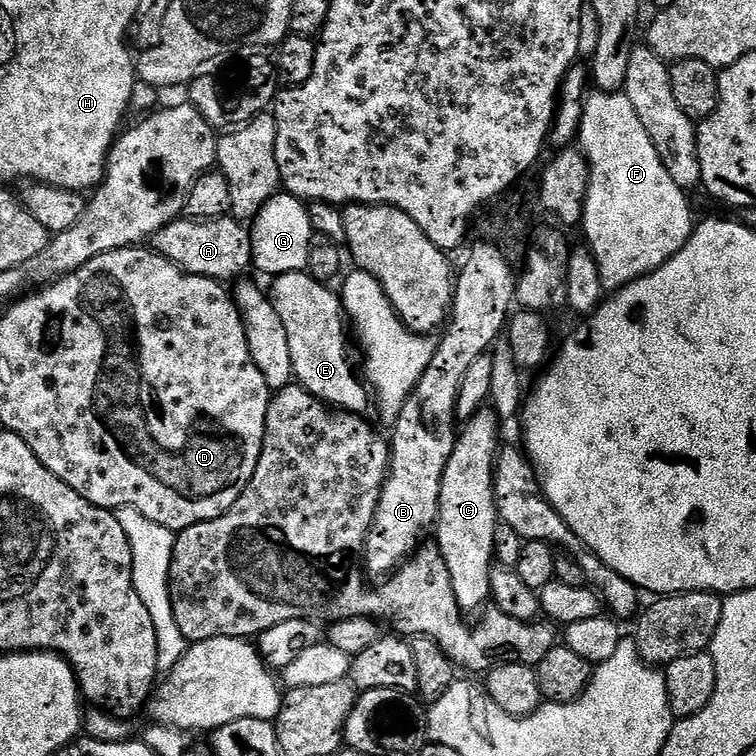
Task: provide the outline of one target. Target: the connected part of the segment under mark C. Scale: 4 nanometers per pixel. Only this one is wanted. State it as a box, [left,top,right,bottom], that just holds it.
[434,406,502,614]

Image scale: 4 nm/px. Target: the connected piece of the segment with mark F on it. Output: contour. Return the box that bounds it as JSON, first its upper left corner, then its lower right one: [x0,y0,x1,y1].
[578,91,694,290]

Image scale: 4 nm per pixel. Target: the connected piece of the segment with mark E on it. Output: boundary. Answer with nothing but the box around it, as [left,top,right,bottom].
[270,271,370,413]

